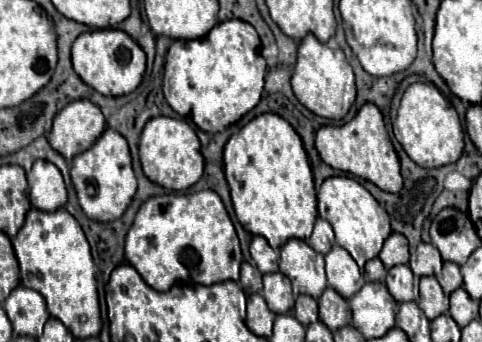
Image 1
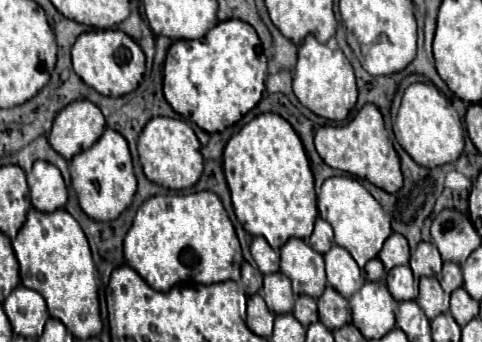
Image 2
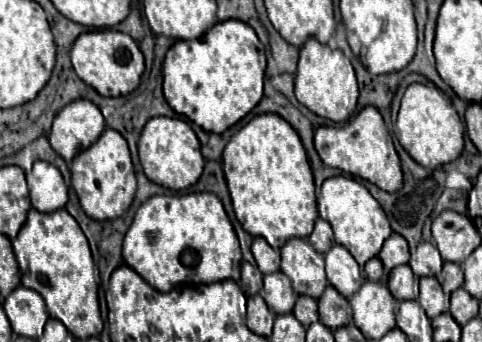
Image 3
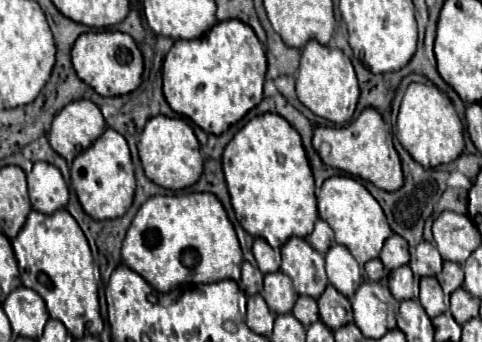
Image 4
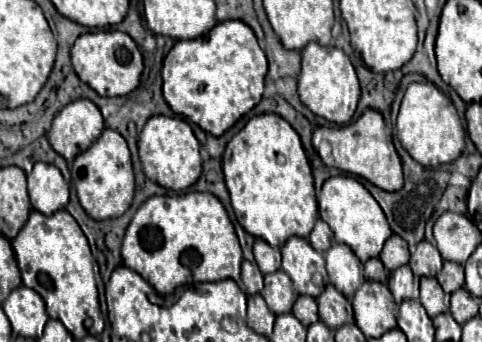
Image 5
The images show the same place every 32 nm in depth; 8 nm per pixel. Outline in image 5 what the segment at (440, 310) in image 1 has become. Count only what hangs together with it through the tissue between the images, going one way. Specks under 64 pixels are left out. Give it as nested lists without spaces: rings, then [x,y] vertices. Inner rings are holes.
[[[422,278],[420,280],[420,302],[424,304],[428,316],[438,316],[446,310],[444,304],[444,292],[436,278]]]

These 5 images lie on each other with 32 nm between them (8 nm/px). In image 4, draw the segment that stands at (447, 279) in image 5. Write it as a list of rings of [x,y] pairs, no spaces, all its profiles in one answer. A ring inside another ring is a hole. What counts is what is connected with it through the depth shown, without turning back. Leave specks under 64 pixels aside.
[[[444,262],[444,268],[436,278],[440,282],[444,294],[452,294],[454,290],[458,290],[464,284],[464,270],[456,262]]]

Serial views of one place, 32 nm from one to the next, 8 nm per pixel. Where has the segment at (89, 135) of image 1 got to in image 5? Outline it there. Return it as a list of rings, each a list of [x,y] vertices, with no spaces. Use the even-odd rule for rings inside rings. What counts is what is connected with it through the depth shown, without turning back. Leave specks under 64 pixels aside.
[[[74,100],[64,106],[54,122],[48,136],[50,146],[68,162],[84,152],[104,130],[104,118],[94,102]]]

